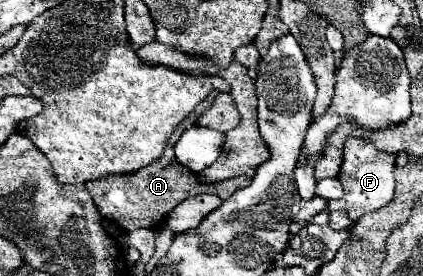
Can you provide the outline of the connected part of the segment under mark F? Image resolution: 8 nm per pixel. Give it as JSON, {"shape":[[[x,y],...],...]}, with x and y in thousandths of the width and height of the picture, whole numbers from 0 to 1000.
{"shape":[[[825,504],[816,518],[816,562],[811,562],[811,598],[801,627],[801,656],[811,670],[811,714],[778,728],[778,764],[811,757],[835,801],[844,801],[863,772],[882,772],[920,743],[934,714],[929,612],[934,612],[934,562],[915,562],[877,533],[877,518],[858,518],[853,504]]]}

